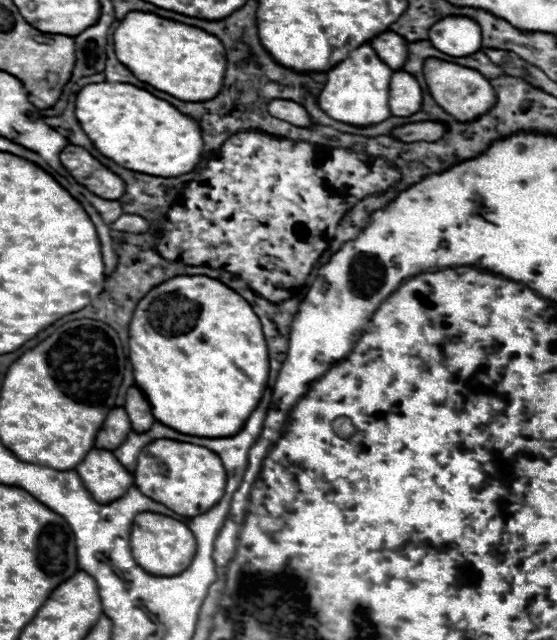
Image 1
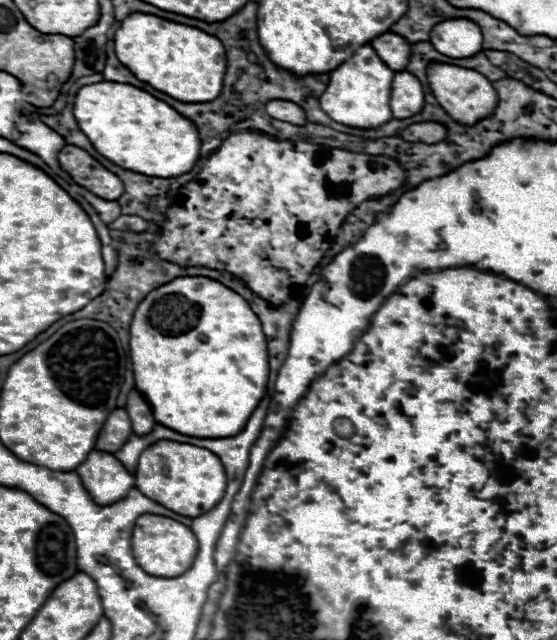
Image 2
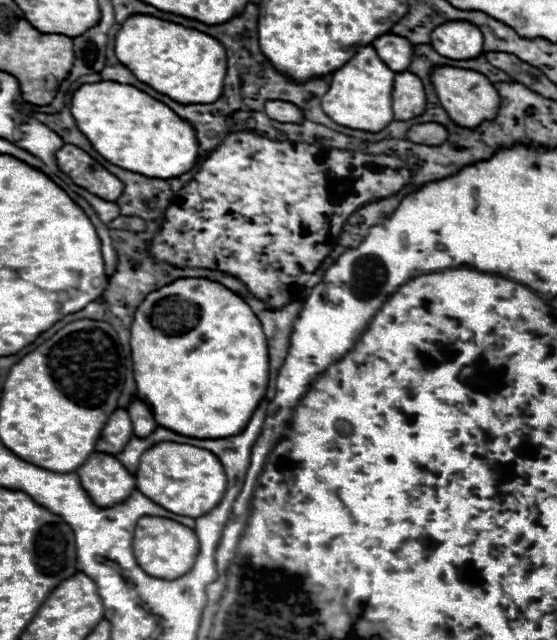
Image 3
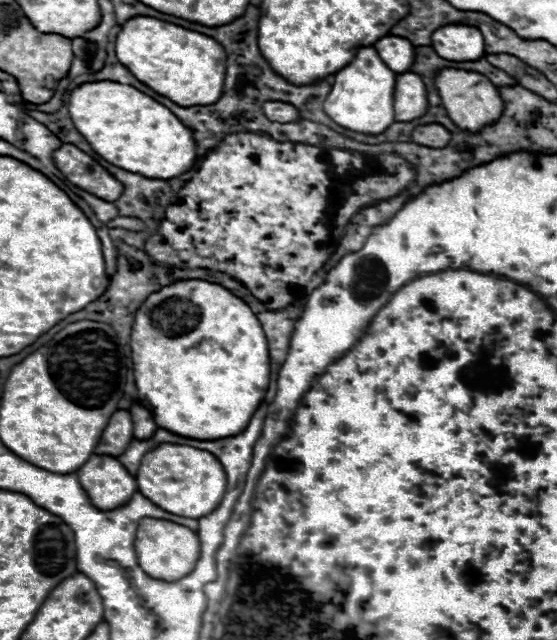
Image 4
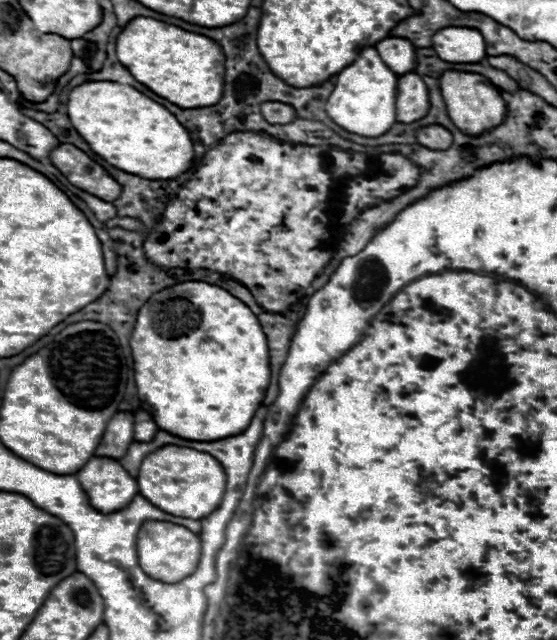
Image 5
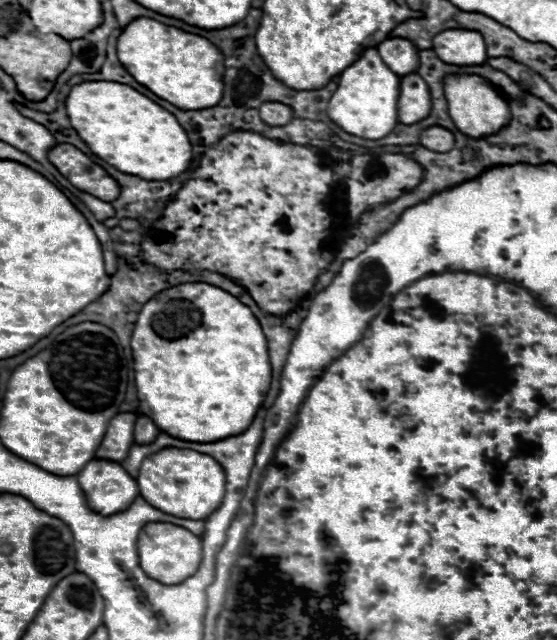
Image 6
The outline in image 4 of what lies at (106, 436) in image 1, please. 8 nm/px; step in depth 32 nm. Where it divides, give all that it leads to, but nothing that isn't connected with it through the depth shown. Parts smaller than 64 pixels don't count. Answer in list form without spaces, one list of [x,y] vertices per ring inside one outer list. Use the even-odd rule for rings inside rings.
[[[116,410],[104,428],[104,434],[96,446],[96,454],[108,454],[118,458],[124,454],[126,446],[132,440],[132,418],[128,410]]]

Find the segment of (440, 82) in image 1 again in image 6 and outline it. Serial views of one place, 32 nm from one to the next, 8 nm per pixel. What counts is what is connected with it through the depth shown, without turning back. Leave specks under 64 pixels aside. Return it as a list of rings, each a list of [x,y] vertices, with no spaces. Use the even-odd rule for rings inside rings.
[[[446,74],[444,78],[444,96],[448,102],[448,114],[456,128],[470,138],[480,138],[484,134],[494,134],[508,122],[508,102],[486,78],[476,74]]]

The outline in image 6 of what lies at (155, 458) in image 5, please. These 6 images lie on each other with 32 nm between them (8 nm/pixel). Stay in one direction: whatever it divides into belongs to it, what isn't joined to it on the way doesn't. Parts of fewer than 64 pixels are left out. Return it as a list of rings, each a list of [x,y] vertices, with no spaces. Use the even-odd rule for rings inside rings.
[[[164,448],[148,456],[136,478],[140,496],[154,508],[188,520],[208,518],[220,504],[226,494],[226,474],[222,466],[208,454],[188,450],[188,448]]]

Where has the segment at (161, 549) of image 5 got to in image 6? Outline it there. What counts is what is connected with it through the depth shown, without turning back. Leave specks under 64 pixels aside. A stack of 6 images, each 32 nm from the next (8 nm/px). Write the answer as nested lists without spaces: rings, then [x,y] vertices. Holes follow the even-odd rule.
[[[148,522],[138,534],[138,558],[140,568],[150,578],[156,578],[164,584],[176,584],[184,578],[190,578],[198,570],[202,558],[202,542],[200,536],[182,526],[170,522]]]

